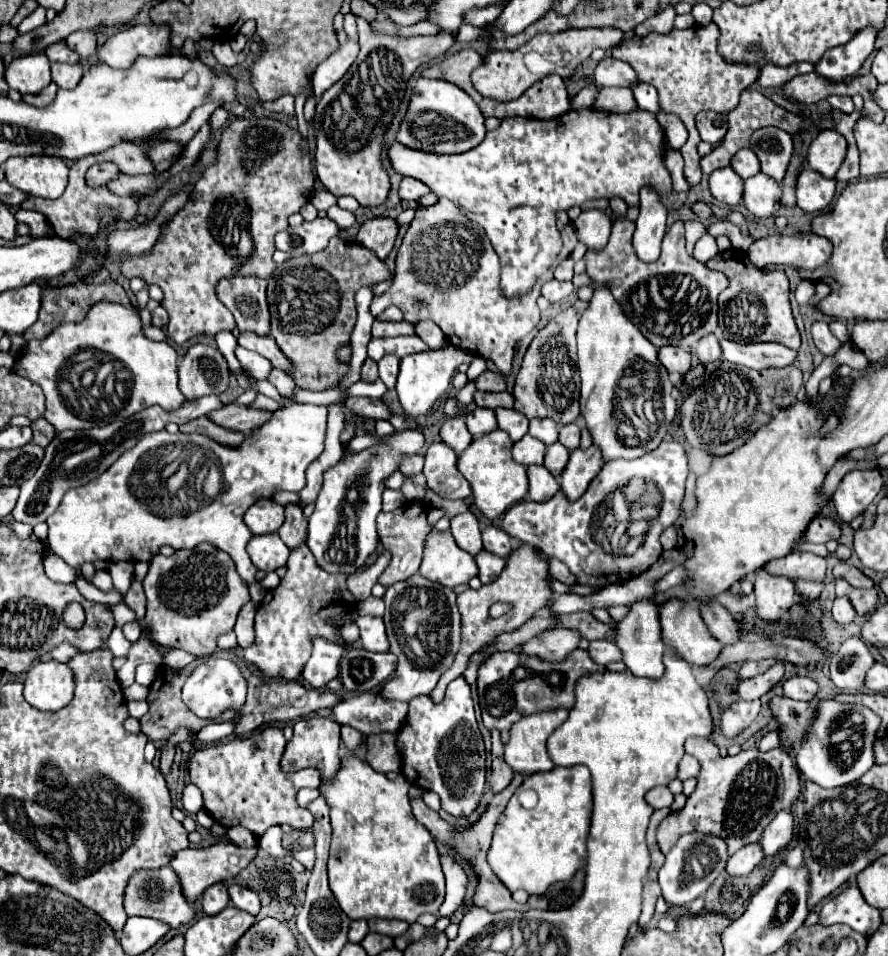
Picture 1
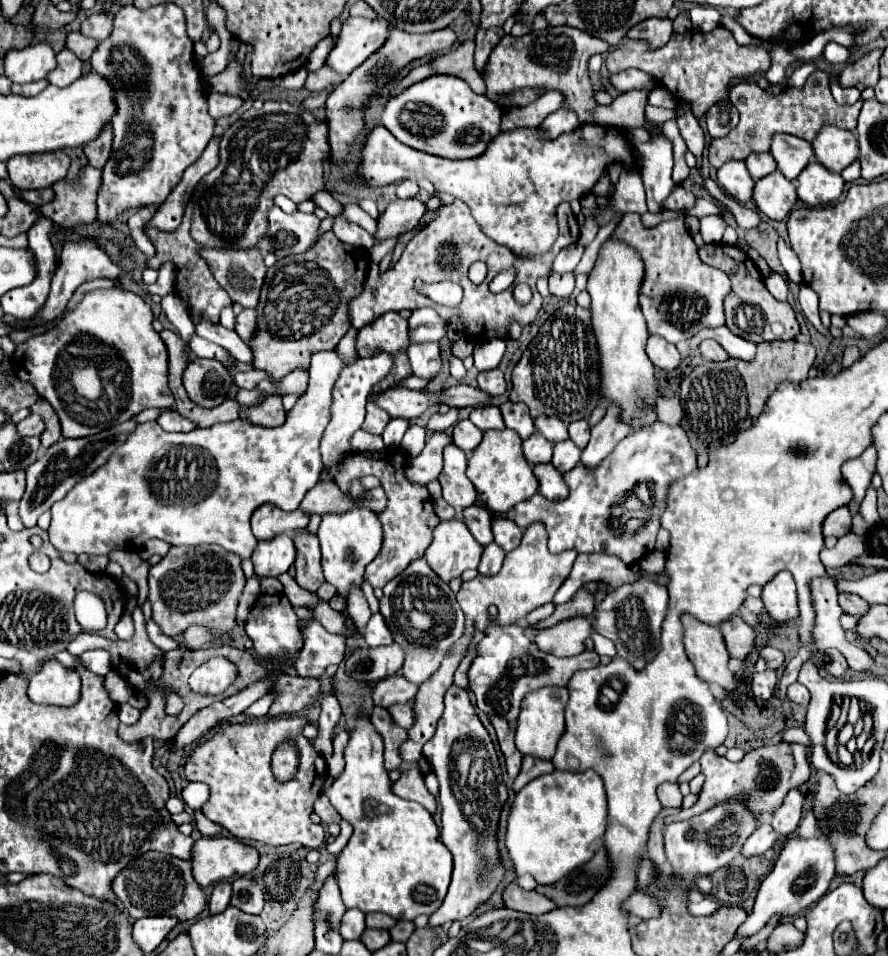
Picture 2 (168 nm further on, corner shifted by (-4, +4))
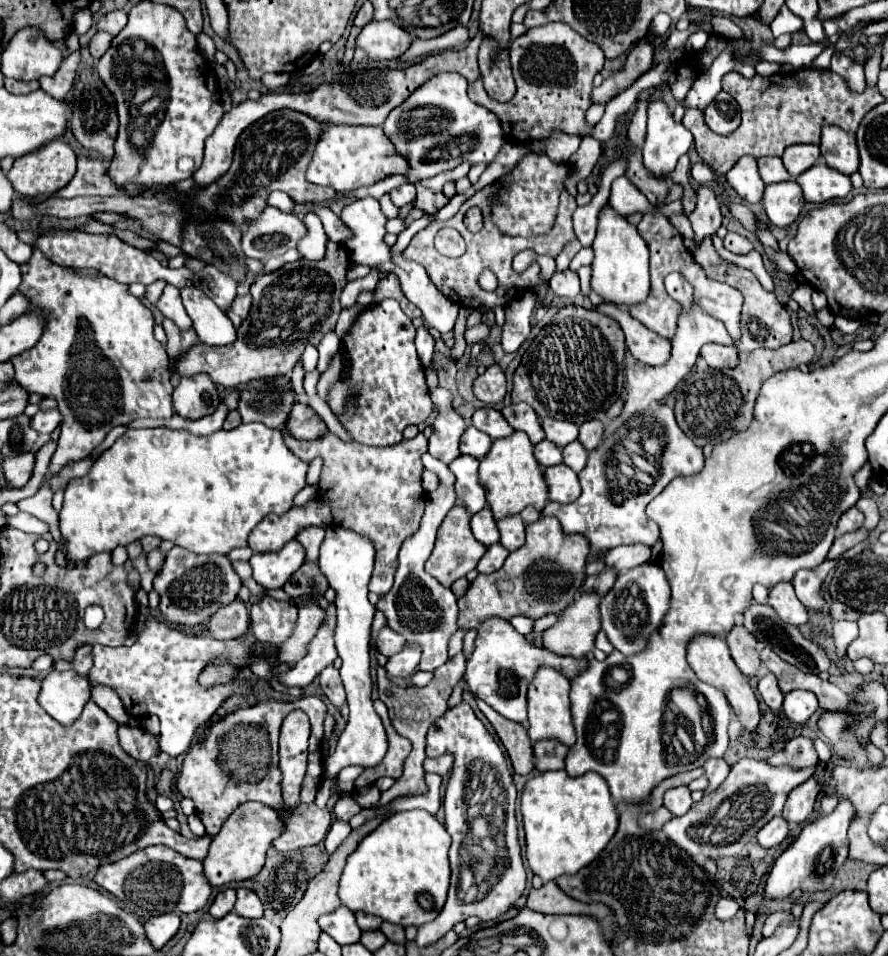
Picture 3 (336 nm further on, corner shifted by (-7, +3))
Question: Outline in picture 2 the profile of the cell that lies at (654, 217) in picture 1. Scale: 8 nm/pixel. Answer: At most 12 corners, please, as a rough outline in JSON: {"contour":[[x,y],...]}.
{"contour":[[658,131],[634,147],[650,213],[676,187],[672,143]]}

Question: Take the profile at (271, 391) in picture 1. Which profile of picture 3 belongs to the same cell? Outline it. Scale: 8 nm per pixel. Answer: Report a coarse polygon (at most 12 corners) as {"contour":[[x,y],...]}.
{"contour":[[167,284],[157,308],[165,318],[189,330],[193,326],[181,304],[179,288]]}

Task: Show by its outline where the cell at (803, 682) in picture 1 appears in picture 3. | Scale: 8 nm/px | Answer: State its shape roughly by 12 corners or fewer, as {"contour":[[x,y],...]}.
{"contour":[[809,690],[785,694],[783,714],[791,722],[805,722],[819,702]]}

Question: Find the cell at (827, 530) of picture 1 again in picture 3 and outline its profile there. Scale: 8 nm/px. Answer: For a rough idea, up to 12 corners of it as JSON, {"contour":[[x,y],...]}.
{"contour":[[853,506],[841,514],[837,534],[859,530],[863,514]]}

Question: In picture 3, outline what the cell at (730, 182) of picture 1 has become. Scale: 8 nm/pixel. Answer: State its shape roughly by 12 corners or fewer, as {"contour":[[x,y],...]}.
{"contour":[[743,156],[727,174],[731,188],[747,202],[763,198],[757,160]]}

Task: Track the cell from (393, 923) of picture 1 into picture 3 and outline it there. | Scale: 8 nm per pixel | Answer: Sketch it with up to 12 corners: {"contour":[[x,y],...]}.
{"contour":[[355,914],[361,930],[379,930],[381,918]]}

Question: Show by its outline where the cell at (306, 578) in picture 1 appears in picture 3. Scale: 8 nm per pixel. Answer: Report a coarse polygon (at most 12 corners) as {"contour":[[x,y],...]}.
{"contour":[[263,596],[251,606],[257,642],[281,646],[293,632],[297,608]]}

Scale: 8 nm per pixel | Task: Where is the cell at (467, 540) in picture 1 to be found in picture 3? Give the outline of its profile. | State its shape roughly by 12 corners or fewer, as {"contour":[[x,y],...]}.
{"contour":[[489,506],[471,516],[473,536],[485,546],[499,542]]}

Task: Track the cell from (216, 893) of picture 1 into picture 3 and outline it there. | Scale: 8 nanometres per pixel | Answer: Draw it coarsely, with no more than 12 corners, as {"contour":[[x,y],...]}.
{"contour":[[225,888],[215,896],[209,912],[223,918],[235,906],[235,890]]}

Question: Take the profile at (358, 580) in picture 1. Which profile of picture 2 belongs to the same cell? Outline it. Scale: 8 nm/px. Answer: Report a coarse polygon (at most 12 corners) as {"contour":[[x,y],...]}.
{"contour":[[352,589],[348,611],[364,635],[364,625],[372,611],[368,609],[364,593]]}

